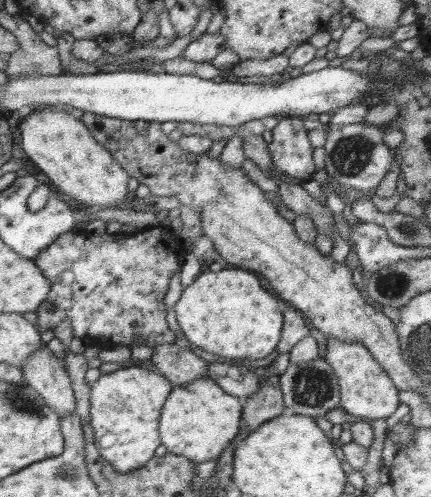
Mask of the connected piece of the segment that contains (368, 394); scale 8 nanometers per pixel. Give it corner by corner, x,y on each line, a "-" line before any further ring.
327,339
325,360
337,375
340,387
340,406
353,416
371,420
389,419
399,407
399,391
393,380
371,356
371,353
360,342
345,342

